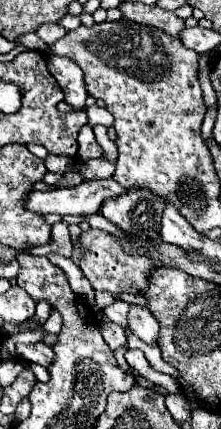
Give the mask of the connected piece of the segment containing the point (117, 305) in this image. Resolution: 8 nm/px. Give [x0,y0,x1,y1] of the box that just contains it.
[104,302,130,326]

